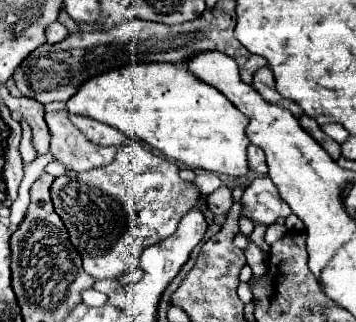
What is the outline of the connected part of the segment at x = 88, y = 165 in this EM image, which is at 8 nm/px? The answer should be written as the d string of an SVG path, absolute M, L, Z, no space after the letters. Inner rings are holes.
M69 111L45 113L51 129L51 153L71 171L89 171L113 161L113 147L101 147L85 139L85 135L69 121Z

